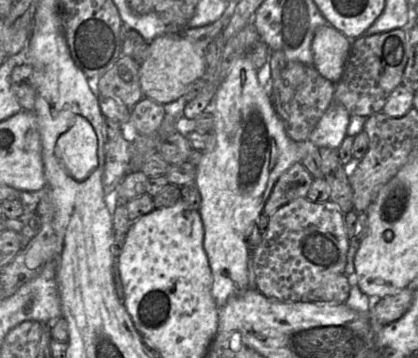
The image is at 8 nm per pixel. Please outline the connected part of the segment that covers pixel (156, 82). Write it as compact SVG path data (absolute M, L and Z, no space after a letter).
M165 35L149 43L148 56L140 64L139 77L145 97L162 105L174 103L186 88L196 79L202 78L206 71L205 51L197 49L192 42L181 35Z

